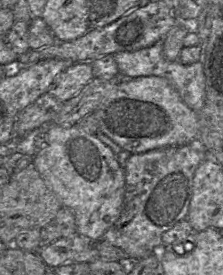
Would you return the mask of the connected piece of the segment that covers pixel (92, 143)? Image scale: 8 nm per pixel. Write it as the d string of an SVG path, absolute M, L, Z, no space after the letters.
M51 123L47 131L46 145L33 157L33 165L61 204L73 211L78 234L101 239L120 217L125 193L125 170L120 166L116 154L97 136L85 132L78 125L60 126Z

